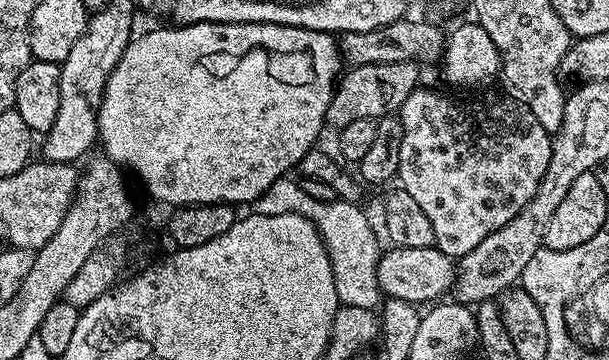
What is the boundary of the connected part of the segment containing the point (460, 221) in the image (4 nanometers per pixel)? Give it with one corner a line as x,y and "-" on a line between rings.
417,87
398,111
402,123
402,151
398,151
398,181
406,191
410,191
410,195
418,202
418,207
422,207
426,219
430,219
434,229
435,248
442,250
450,258
459,259
474,251
474,247
478,247
478,243
482,243
486,235
498,231
498,227
506,227
506,223
510,223
510,219
514,219
514,215
518,215
518,211
522,211
522,207
526,207
530,199
534,199
538,183
542,183
542,175
546,175
546,167
550,167
553,134
548,133
546,127
538,123
538,119
534,119
534,111
530,111
530,107
526,107
519,99
492,101
489,105
479,105
476,101
455,101
436,89
424,88

